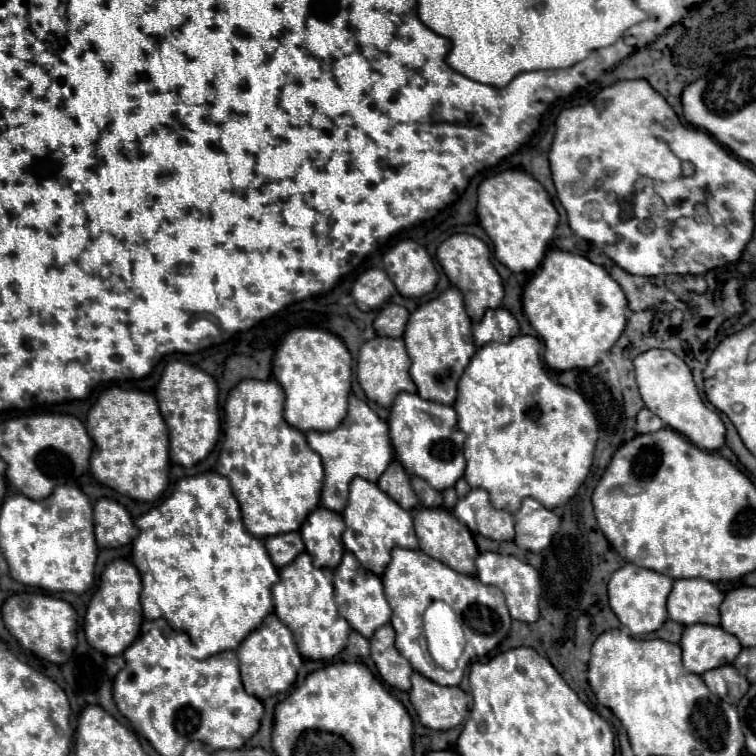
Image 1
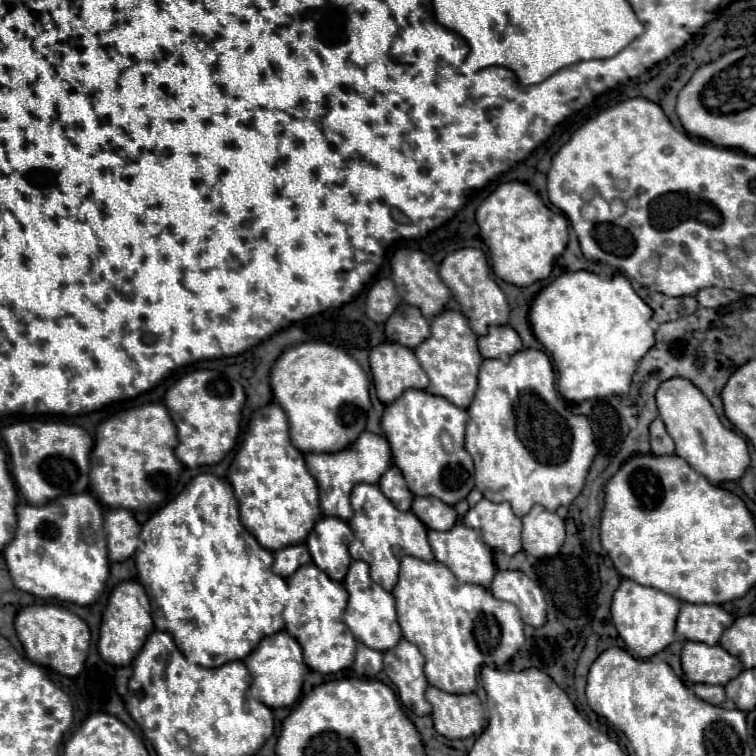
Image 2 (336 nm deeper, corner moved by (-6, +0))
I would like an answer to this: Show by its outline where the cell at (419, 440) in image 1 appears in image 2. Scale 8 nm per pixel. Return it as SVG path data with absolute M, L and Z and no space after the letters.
M407 389L397 401L387 405L381 429L387 437L395 465L407 477L407 487L415 495L433 495L447 505L465 499L475 487L473 461L463 447L467 411L451 405L447 399L421 389Z

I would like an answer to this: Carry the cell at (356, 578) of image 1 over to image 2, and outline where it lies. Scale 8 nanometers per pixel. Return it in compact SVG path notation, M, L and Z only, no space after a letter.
M353 561L347 577L345 577L345 589L349 593L349 605L347 605L347 621L343 615L343 623L351 629L353 637L367 647L375 651L387 651L395 641L401 639L401 627L397 623L397 613L395 613L395 599L389 591L385 591L379 583L371 581L369 577L369 567L363 561Z

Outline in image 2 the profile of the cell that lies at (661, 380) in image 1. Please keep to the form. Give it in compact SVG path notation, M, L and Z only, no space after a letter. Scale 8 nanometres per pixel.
M671 377L659 385L655 399L659 417L675 441L679 457L683 457L697 473L703 473L703 477L707 477L711 483L741 479L749 465L745 439L721 423L709 399L691 381L683 377Z

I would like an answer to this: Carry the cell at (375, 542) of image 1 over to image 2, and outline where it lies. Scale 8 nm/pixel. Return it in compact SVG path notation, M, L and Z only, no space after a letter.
M357 485L351 493L353 517L349 519L355 541L349 545L349 553L353 559L361 559L369 565L369 575L375 583L383 585L383 589L391 591L397 583L399 561L403 555L413 555L423 561L433 561L431 547L427 543L427 527L415 517L413 511L399 511L387 497L383 497L377 485Z

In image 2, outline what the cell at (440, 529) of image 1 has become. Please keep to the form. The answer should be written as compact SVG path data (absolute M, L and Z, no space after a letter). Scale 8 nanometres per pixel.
M459 521L449 531L431 529L427 535L429 535L429 545L433 549L435 559L439 563L447 565L455 573L459 583L475 583L475 585L483 585L483 587L491 585L491 579L497 571L497 567L493 563L493 549L483 543L481 533L477 529L469 529Z

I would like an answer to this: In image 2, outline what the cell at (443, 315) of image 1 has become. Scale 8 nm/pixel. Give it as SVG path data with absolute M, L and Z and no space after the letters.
M461 311L441 313L431 323L431 335L415 349L415 355L431 381L431 389L427 391L451 401L455 407L467 409L471 397L475 395L477 373L483 361L477 347L477 335L469 327L469 319Z

